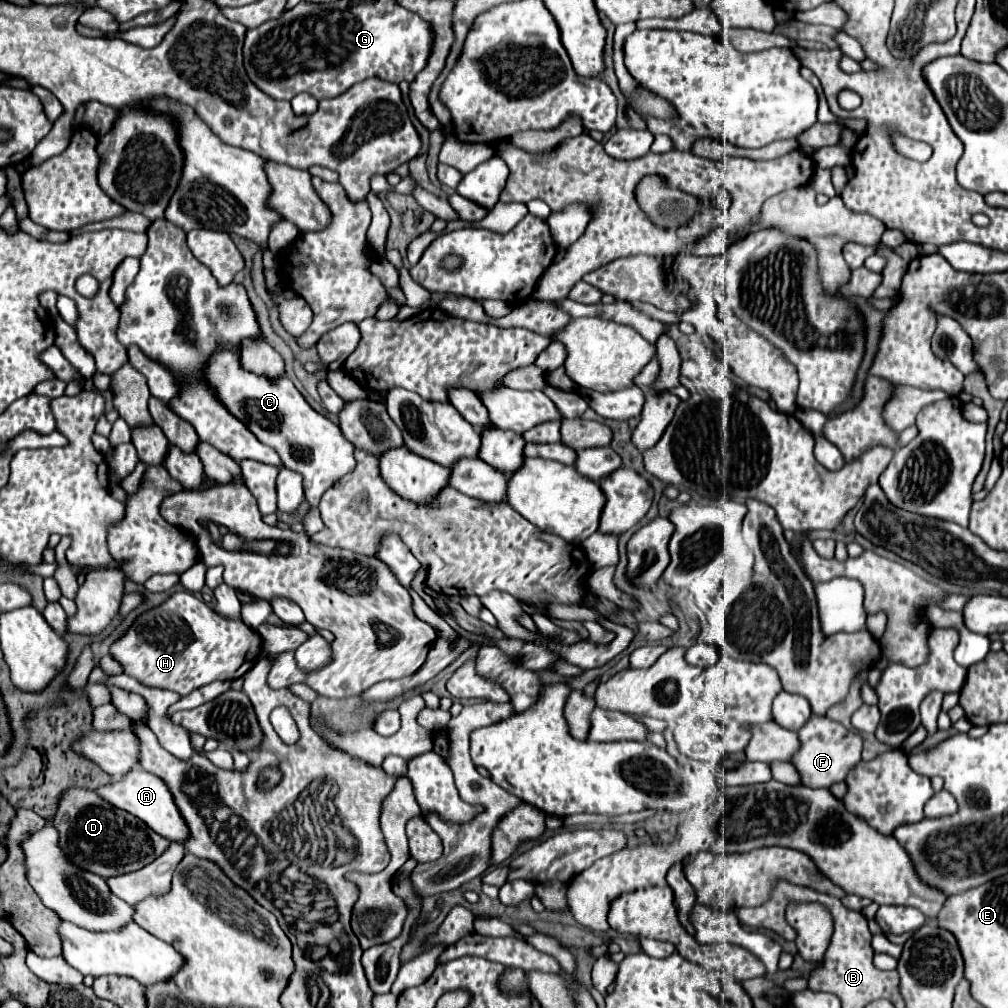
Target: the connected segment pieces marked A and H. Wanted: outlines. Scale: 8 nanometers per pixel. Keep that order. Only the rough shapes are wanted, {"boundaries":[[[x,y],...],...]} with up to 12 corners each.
{"boundaries":[[[139,765],[99,787],[155,833],[189,837],[167,785]],[[189,591],[109,651],[145,687],[185,697],[243,677],[261,635]]]}

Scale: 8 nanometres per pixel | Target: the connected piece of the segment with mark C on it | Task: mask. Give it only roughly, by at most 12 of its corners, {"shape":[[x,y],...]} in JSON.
{"shape":[[217,347],[215,397],[303,477],[307,535],[321,495],[355,469],[353,445],[285,375],[243,371]]}

